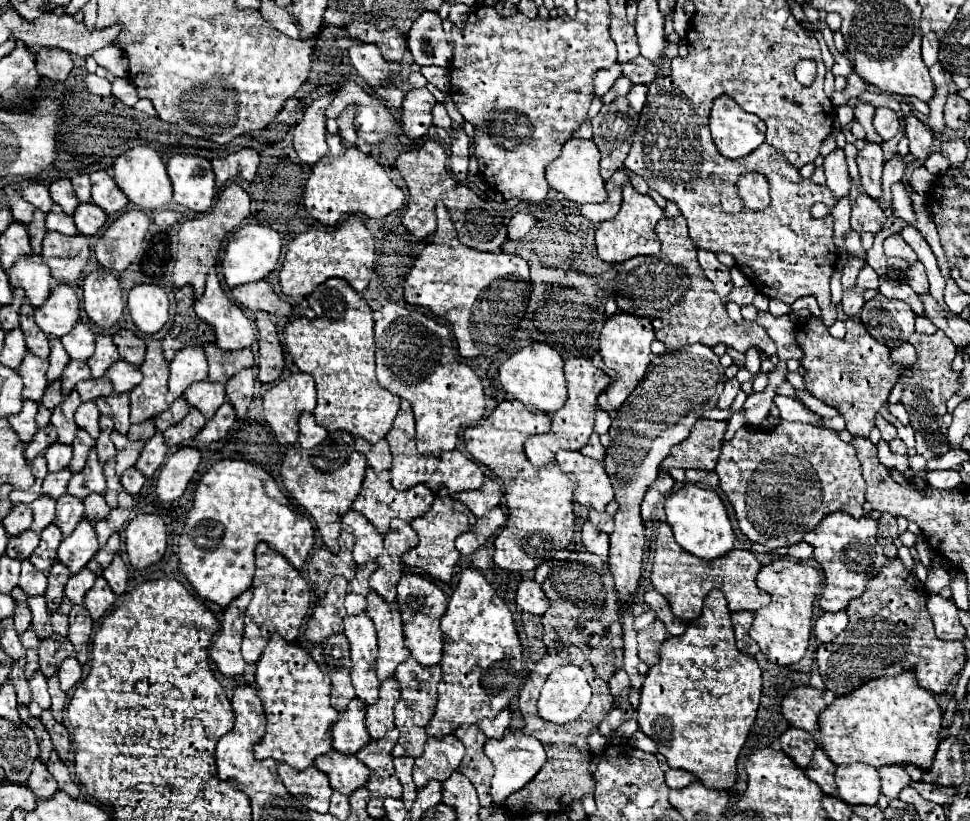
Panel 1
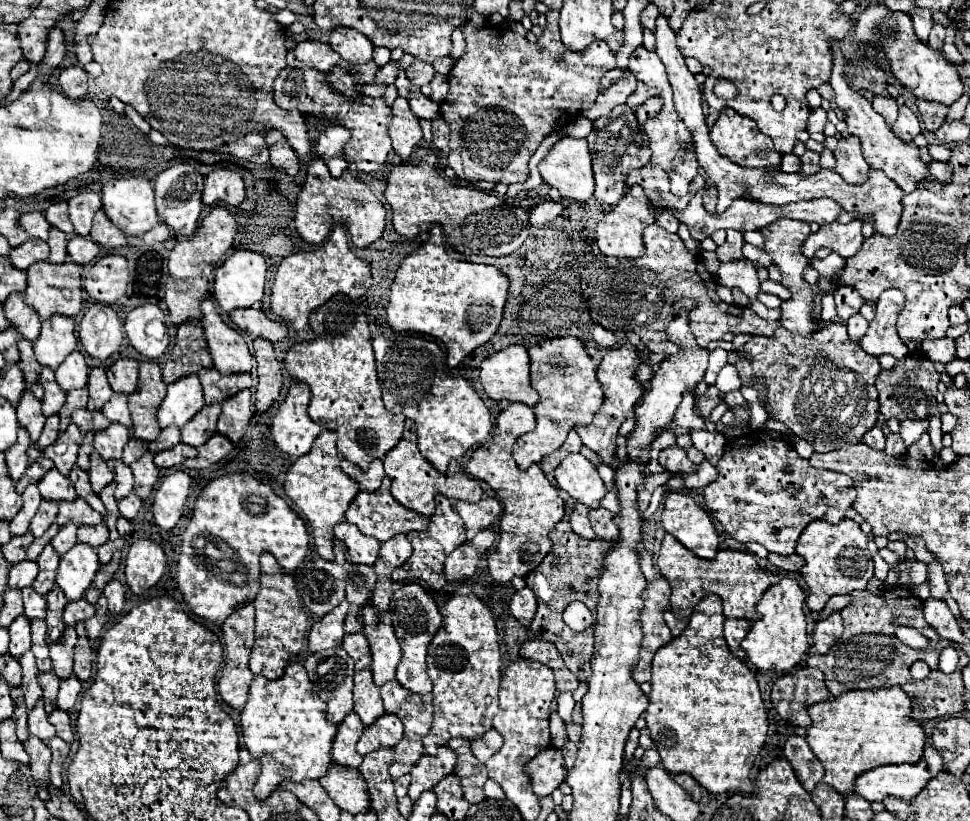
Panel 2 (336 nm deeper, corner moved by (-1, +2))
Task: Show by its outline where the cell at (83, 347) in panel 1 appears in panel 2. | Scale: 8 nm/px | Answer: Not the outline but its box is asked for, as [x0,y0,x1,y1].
[55,351,89,391]

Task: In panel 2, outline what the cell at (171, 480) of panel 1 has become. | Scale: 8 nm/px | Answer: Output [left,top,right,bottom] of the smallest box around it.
[153,471,191,531]

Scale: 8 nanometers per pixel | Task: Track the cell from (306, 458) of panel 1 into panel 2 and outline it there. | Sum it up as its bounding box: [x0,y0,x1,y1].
[283,431,359,561]

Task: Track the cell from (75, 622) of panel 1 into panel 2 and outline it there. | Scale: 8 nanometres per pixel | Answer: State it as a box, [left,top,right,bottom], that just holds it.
[73,623,93,681]

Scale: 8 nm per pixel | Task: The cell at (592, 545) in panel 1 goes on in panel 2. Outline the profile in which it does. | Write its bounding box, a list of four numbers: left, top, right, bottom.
[571,503,597,539]

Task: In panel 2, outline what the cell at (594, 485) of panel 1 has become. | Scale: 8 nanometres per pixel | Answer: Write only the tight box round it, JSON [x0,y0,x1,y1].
[553,453,607,509]

